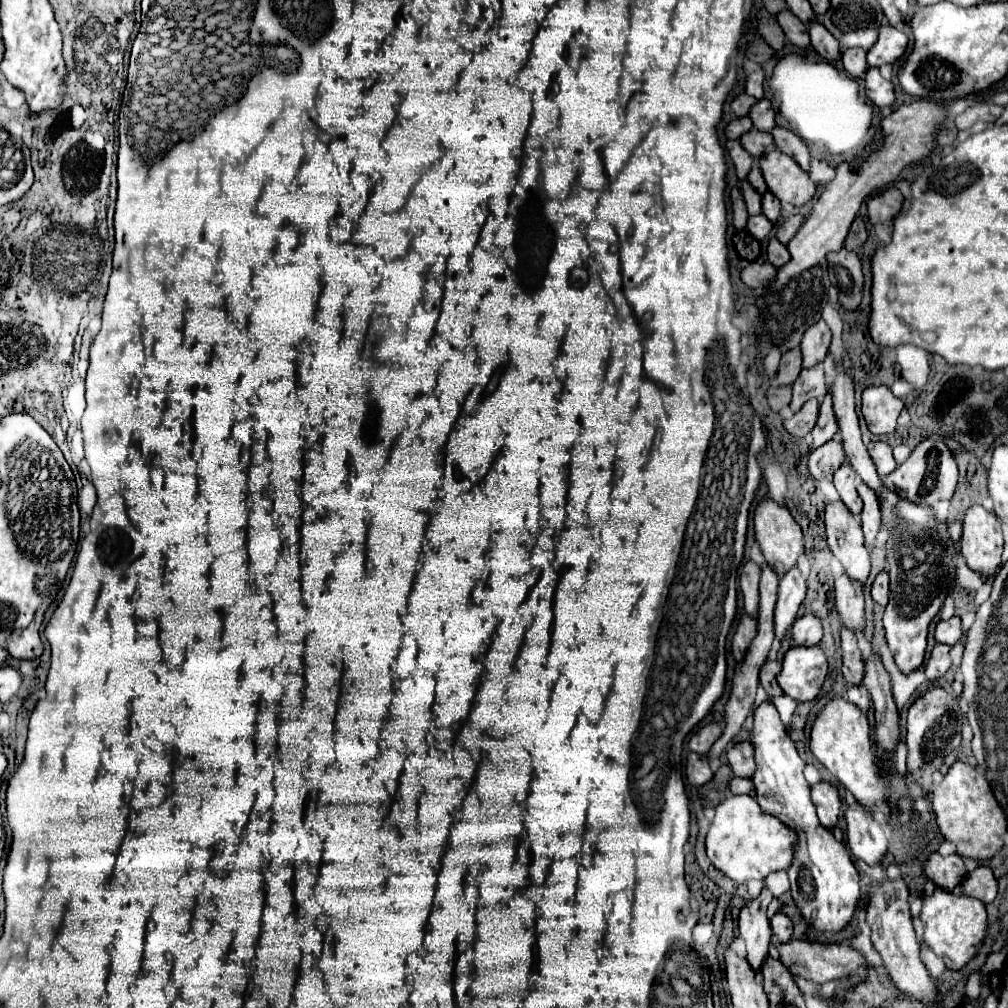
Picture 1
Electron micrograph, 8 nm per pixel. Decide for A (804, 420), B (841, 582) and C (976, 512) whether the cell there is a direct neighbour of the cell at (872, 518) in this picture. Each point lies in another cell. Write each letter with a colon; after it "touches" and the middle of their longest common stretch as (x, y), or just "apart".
A: apart
B: apart
C: apart

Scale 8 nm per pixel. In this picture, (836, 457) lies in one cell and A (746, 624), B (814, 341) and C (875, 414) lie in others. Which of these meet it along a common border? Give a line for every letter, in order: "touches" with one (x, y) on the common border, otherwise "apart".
A: apart
B: apart
C: apart

